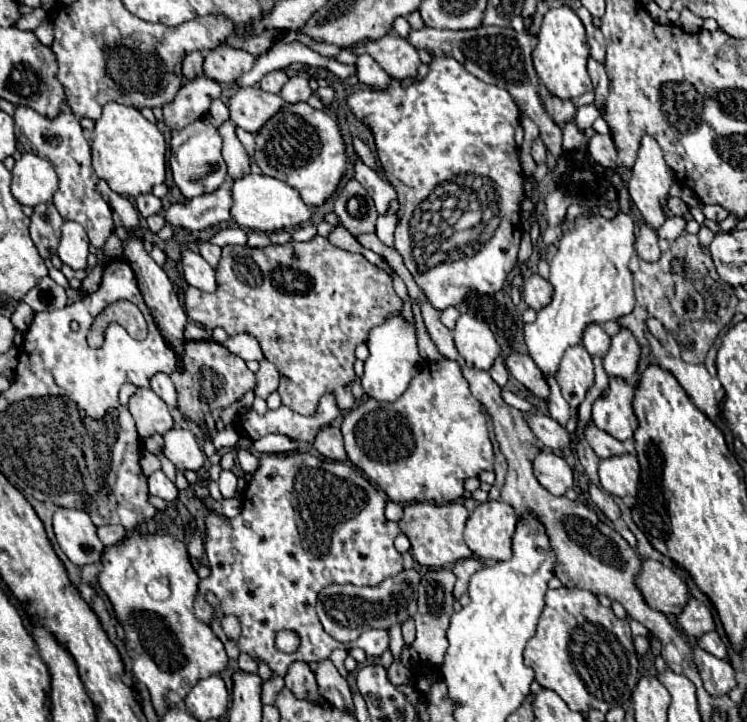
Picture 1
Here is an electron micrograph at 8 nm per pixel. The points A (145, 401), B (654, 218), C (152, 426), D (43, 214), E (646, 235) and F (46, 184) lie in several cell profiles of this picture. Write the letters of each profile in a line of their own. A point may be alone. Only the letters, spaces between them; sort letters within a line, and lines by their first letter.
A C
B
D
E
F

